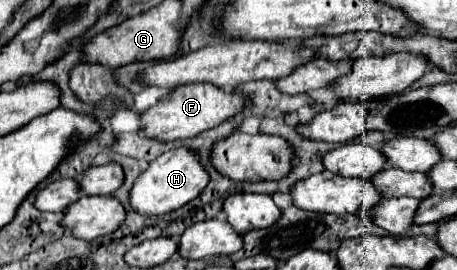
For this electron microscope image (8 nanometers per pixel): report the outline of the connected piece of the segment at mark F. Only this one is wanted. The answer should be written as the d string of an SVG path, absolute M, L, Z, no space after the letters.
M186 84L174 88L168 96L158 100L154 106L140 114L144 136L158 142L174 142L194 138L204 130L218 126L220 122L228 120L230 116L238 114L244 106L244 98L234 92L222 92L210 84Z

